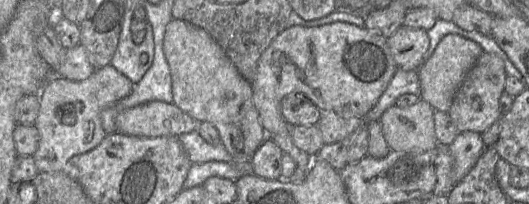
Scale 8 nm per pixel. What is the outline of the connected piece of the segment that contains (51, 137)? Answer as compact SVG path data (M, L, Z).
M111 64L98 68L87 79L74 81L60 76L52 76L39 93L40 109L35 121L35 128L39 133L38 147L33 154L33 160L39 172L64 172L77 180L78 171L70 160L96 148L108 135L102 127L101 111L113 106L119 100L128 96L134 84Z

